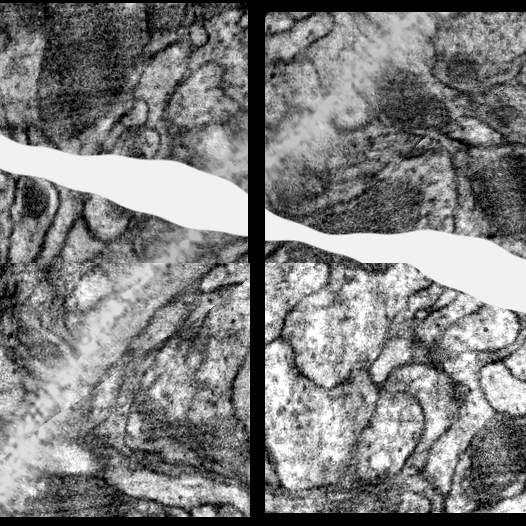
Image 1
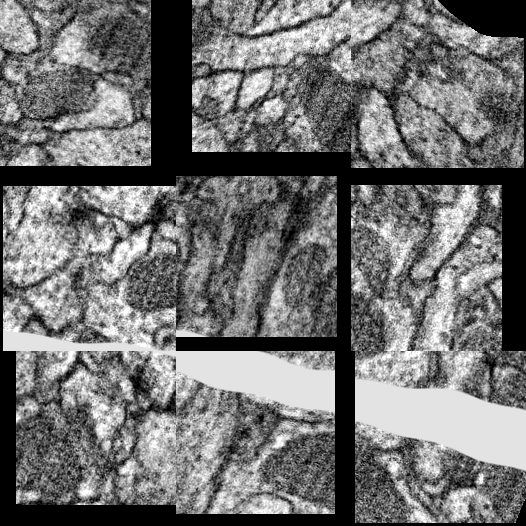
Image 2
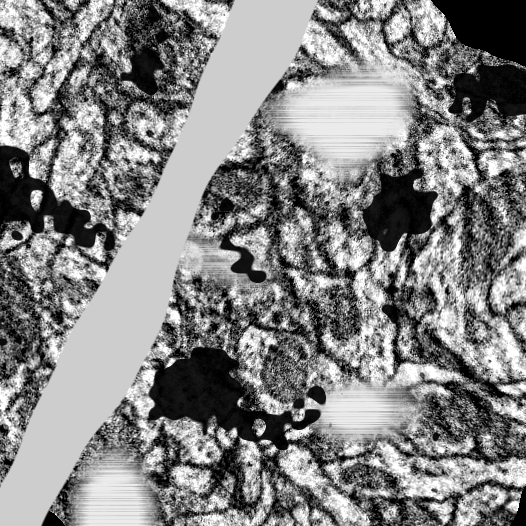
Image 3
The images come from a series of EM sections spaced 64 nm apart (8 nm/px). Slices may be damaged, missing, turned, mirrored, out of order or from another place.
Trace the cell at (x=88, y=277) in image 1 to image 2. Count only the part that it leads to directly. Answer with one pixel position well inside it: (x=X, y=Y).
(x=272, y=110)

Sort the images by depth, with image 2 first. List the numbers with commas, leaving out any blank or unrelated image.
2, 3, 1

